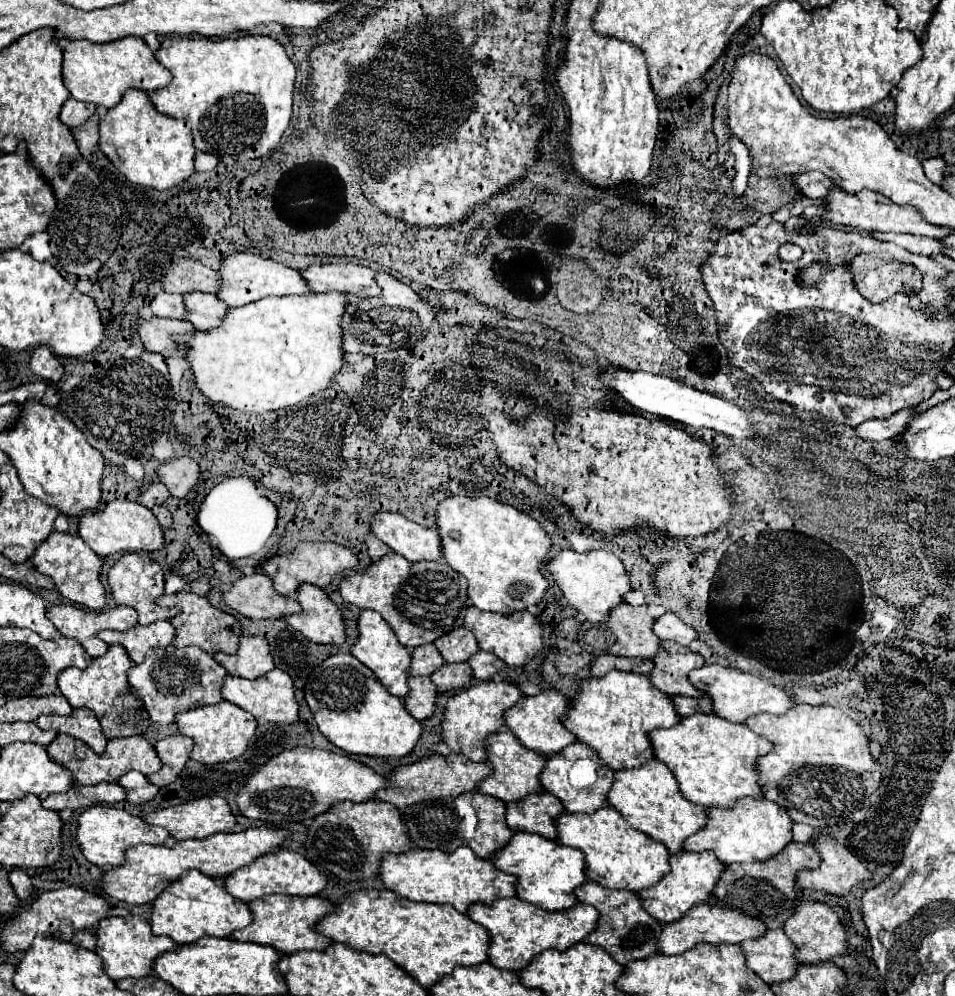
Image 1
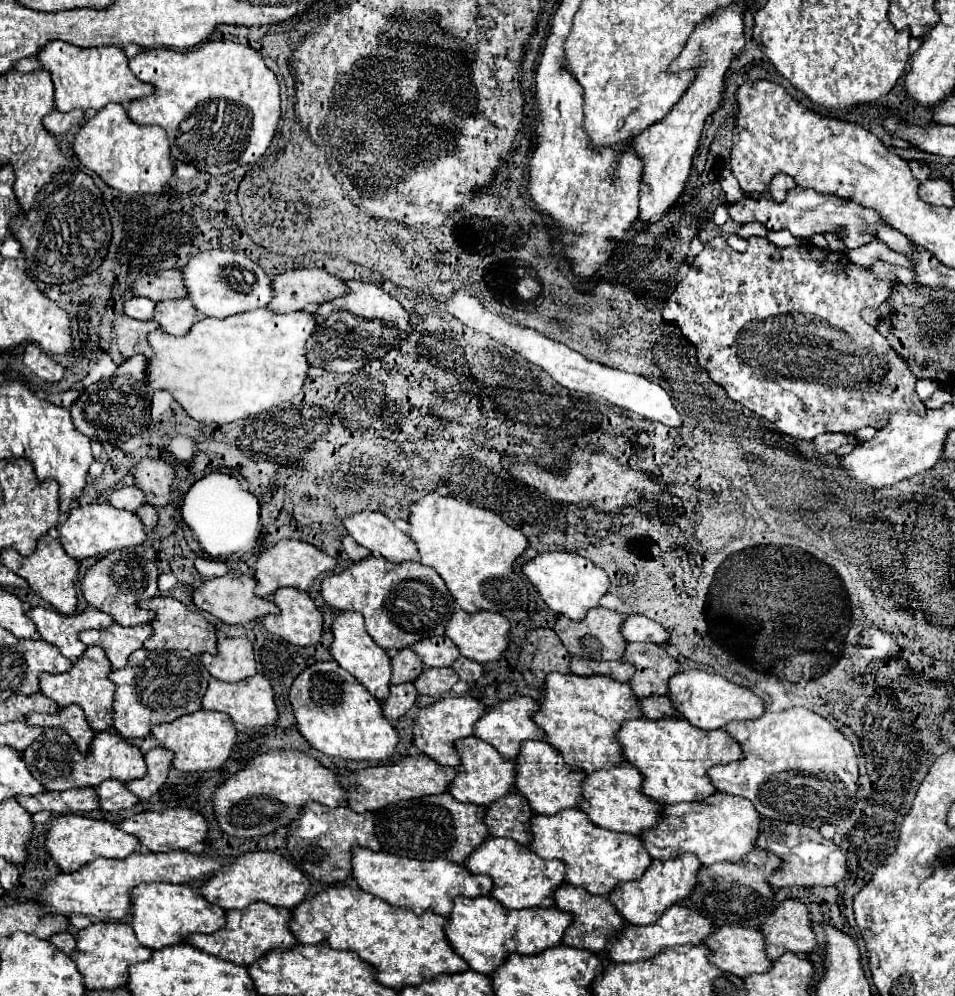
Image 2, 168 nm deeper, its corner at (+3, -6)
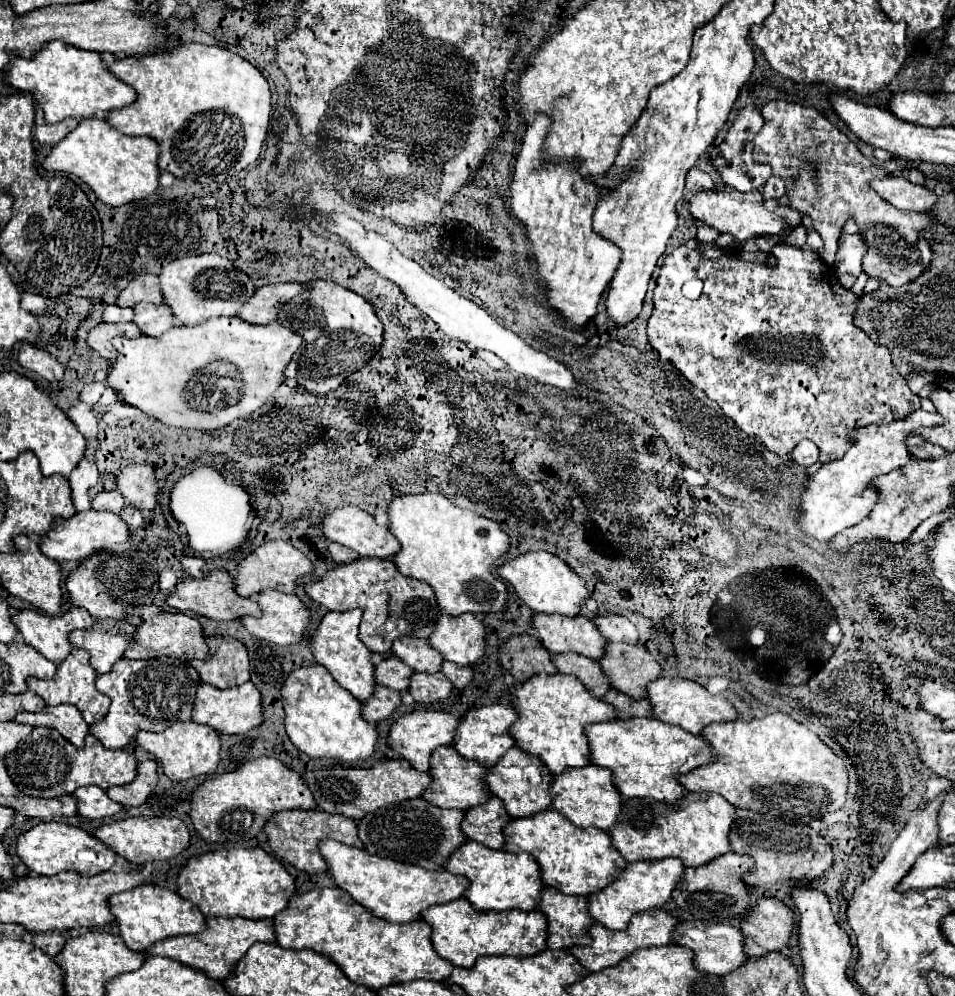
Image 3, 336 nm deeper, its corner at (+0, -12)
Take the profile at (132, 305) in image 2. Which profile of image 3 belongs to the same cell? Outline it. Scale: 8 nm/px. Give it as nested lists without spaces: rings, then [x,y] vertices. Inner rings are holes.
[[[108,305],[108,307],[104,307],[104,311],[102,311],[102,321],[106,321],[106,323],[132,321],[132,311],[130,311],[130,307],[122,309],[122,307],[116,307],[116,305]]]

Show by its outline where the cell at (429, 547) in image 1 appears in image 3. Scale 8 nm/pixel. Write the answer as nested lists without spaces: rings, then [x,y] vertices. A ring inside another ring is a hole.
[[[354,505],[334,509],[322,521],[322,533],[328,541],[340,543],[362,557],[392,559],[398,551],[398,541],[388,527],[376,525],[374,517]]]

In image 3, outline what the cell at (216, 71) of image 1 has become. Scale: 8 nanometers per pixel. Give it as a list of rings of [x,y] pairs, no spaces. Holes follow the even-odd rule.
[[[182,43],[174,49],[148,53],[148,57],[124,57],[118,59],[108,71],[122,83],[136,89],[136,101],[124,109],[114,109],[106,115],[106,121],[124,135],[146,135],[160,145],[158,167],[180,179],[192,179],[202,185],[222,183],[240,169],[252,165],[266,139],[270,123],[270,89],[262,73],[246,59],[230,53],[222,47],[208,47],[202,43]]]

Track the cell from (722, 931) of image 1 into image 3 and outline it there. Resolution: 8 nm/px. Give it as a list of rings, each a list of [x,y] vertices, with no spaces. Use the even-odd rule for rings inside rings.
[[[650,909],[650,911],[642,911],[632,915],[628,927],[624,931],[610,931],[598,923],[594,923],[588,929],[588,935],[592,939],[590,945],[576,945],[570,947],[568,951],[580,961],[582,967],[586,967],[588,971],[602,971],[610,965],[620,963],[624,957],[628,957],[632,951],[642,949],[642,947],[654,947],[654,945],[670,945],[672,943],[672,931],[676,927],[676,917],[672,917],[670,913],[662,911],[662,909]]]

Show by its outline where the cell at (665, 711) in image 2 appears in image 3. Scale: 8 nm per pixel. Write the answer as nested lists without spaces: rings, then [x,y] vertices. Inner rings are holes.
[[[610,689],[602,701],[606,699],[606,703],[610,703],[616,711],[618,719],[630,719],[630,717],[646,717],[650,715],[650,703],[646,703],[646,699],[630,699],[626,695],[622,695],[620,691]]]

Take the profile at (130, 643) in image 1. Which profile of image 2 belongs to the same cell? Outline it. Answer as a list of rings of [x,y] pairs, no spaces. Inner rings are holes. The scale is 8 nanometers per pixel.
[[[113,625],[109,629],[97,629],[97,631],[83,631],[79,639],[91,647],[99,645],[105,649],[113,669],[123,669],[129,655],[143,647],[145,639],[153,635],[151,625],[135,625],[135,627],[123,627]]]

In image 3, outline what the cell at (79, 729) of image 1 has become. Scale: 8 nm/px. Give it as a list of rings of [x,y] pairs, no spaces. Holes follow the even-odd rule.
[[[68,703],[56,705],[56,707],[46,705],[38,713],[20,713],[20,715],[14,717],[14,721],[16,723],[34,721],[34,723],[30,723],[32,727],[36,727],[36,725],[52,727],[62,737],[66,737],[74,747],[84,747],[84,739],[88,735],[88,725],[82,719],[80,711],[74,705],[68,705]]]

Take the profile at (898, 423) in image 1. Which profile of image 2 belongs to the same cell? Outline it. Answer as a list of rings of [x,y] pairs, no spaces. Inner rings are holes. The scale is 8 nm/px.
[[[841,433],[819,435],[819,437],[813,439],[813,443],[815,443],[815,451],[817,451],[819,455],[833,453],[833,451],[837,451],[837,449],[843,447],[843,445],[851,445],[851,447],[857,447],[857,445],[859,445],[855,433],[845,433],[845,435],[841,435]]]

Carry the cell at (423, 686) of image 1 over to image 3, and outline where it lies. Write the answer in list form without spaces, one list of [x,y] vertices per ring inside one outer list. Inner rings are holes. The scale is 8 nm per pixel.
[[[376,685],[372,697],[368,697],[366,701],[362,701],[362,717],[370,723],[382,721],[388,715],[392,715],[392,711],[400,705],[400,693],[398,691],[390,691],[388,687]]]

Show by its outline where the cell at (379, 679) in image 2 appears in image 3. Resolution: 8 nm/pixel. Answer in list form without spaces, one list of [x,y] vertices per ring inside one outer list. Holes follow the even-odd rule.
[[[330,611],[322,617],[320,625],[316,627],[314,635],[310,637],[310,649],[314,653],[314,659],[318,665],[326,667],[330,675],[336,679],[336,683],[350,691],[358,701],[366,701],[366,697],[372,695],[376,681],[374,681],[374,665],[370,663],[370,651],[366,651],[366,645],[358,639],[358,623],[360,623],[362,611]]]

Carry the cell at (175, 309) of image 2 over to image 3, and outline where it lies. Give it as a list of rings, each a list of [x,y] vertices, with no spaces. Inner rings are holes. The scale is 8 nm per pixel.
[[[138,303],[134,309],[134,323],[140,327],[144,335],[158,337],[164,331],[168,331],[174,323],[174,317],[170,315],[170,309],[166,305],[152,305],[152,303]]]

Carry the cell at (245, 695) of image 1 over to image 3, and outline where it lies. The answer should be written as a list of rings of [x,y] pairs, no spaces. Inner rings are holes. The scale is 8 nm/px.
[[[246,681],[238,687],[218,689],[206,683],[200,683],[196,689],[196,699],[192,705],[192,721],[200,725],[208,725],[216,729],[218,733],[248,733],[256,725],[262,723],[262,705],[260,705],[260,693],[256,687]]]

